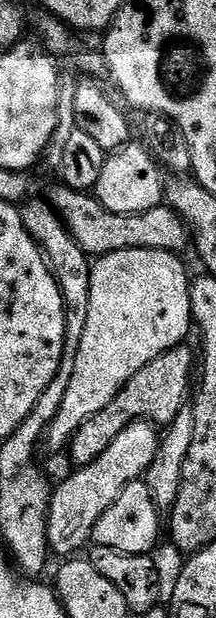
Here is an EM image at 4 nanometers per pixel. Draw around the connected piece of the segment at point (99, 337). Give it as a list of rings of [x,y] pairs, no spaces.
[[[126,249],[118,253],[110,253],[109,255],[99,256],[92,263],[92,276],[90,277],[90,301],[88,302],[88,316],[86,317],[86,333],[82,337],[82,345],[78,345],[78,353],[74,361],[74,377],[70,377],[70,385],[66,389],[66,397],[62,397],[62,409],[58,409],[58,413],[52,418],[52,423],[48,426],[48,434],[46,436],[46,447],[52,451],[60,451],[69,446],[72,441],[72,435],[82,424],[89,419],[94,413],[98,413],[102,409],[106,409],[106,405],[110,405],[110,401],[114,401],[117,393],[128,384],[128,379],[134,377],[134,373],[138,373],[138,369],[142,369],[150,361],[154,361],[162,353],[166,353],[170,349],[181,346],[185,342],[184,339],[194,327],[192,318],[192,298],[190,297],[190,274],[184,268],[184,263],[179,254],[171,251],[159,251],[158,249]]]

